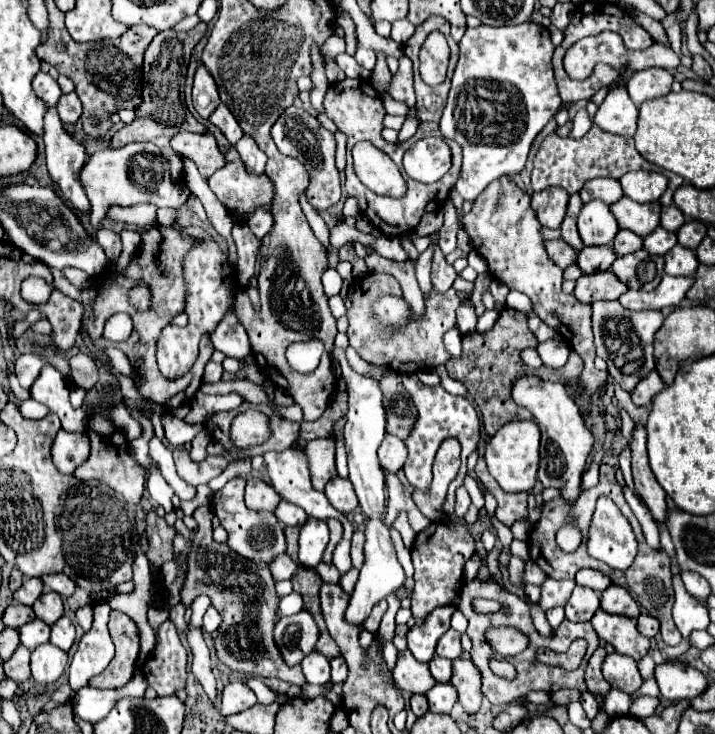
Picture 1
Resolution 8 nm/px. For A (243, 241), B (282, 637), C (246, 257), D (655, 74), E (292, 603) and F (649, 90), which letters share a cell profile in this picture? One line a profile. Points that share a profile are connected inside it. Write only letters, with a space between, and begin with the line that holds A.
A C
B
D F
E

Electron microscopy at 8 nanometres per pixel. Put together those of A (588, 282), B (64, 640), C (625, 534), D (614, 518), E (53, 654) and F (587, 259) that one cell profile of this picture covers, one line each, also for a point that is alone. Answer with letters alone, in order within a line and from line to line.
A
B
C D
E
F

